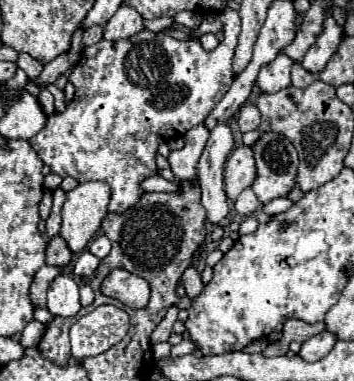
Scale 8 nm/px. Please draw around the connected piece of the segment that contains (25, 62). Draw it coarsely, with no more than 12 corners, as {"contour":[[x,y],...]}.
{"contour":[[19,55],[19,65],[29,79],[39,77],[43,63],[27,55]]}

